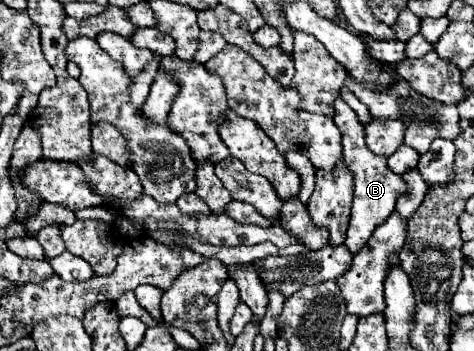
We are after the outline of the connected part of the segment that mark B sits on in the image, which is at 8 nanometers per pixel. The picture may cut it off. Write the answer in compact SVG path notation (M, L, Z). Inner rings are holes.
M338 98L334 102L334 124L342 132L342 156L344 162L348 164L352 176L354 176L354 202L352 202L352 216L350 216L350 226L348 226L348 236L346 236L346 246L352 254L358 254L370 240L372 232L394 212L396 200L408 192L408 184L402 176L394 174L384 156L376 156L368 150L366 146L366 134L364 126L360 124L358 116L354 110Z

